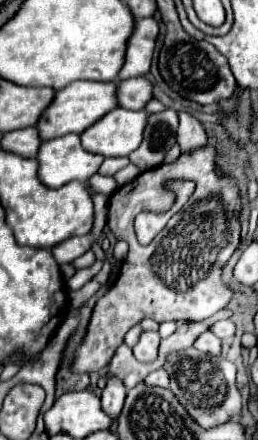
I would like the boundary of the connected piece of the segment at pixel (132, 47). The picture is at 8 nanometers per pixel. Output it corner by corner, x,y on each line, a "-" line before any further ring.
152,17
136,19
134,31
128,39
124,65
118,73
118,79
130,79
130,77
140,77
148,73
156,35
158,35
158,23

